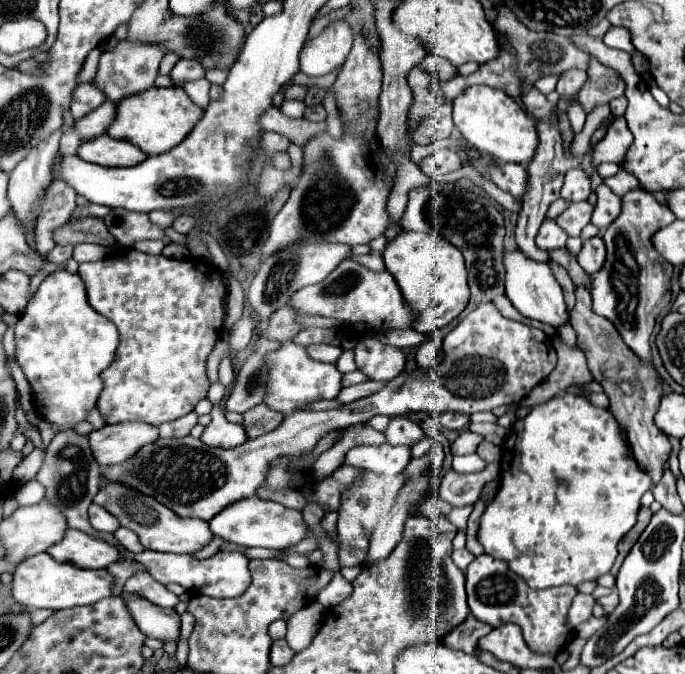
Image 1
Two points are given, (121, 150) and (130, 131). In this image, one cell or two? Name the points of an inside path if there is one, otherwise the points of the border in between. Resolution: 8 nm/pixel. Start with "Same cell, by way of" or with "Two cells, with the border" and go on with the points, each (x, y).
Two cells, with the border (106, 134), (113, 139), (133, 143), (133, 145), (140, 147), (141, 151), (144, 151), (145, 155), (148, 156)

